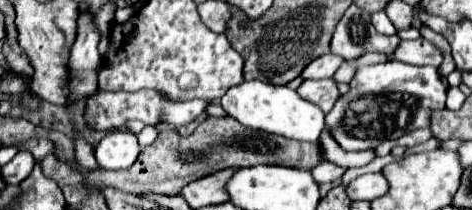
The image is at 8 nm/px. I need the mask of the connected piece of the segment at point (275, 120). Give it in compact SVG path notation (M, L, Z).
M259 80L243 82L227 90L227 94L221 98L221 106L227 110L227 114L231 114L243 126L251 126L255 130L267 130L271 134L279 134L285 138L317 142L319 134L325 128L323 110L317 104L303 100L289 86L273 86L273 84L265 84Z

